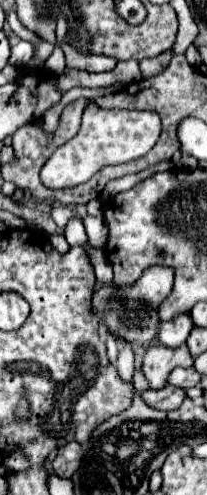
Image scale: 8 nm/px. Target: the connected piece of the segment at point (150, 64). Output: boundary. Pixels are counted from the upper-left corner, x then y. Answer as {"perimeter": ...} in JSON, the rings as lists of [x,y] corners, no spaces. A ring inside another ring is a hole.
{"perimeter":[[[169,49],[169,51],[165,51],[165,53],[161,53],[159,57],[143,59],[143,61],[139,63],[139,65],[141,65],[141,73],[143,73],[143,77],[145,77],[145,79],[149,79],[149,77],[159,75],[163,69],[167,69],[167,65],[169,65],[171,57],[173,57],[173,51]]]}

